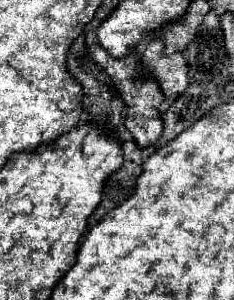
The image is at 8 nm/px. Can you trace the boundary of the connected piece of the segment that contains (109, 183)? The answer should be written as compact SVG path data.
M135 140L123 142L121 152L125 156L123 166L105 180L103 198L101 198L101 204L99 204L99 208L103 208L103 212L107 212L107 210L119 206L123 200L127 200L135 190L137 176L141 174L143 150L137 146L137 142Z

